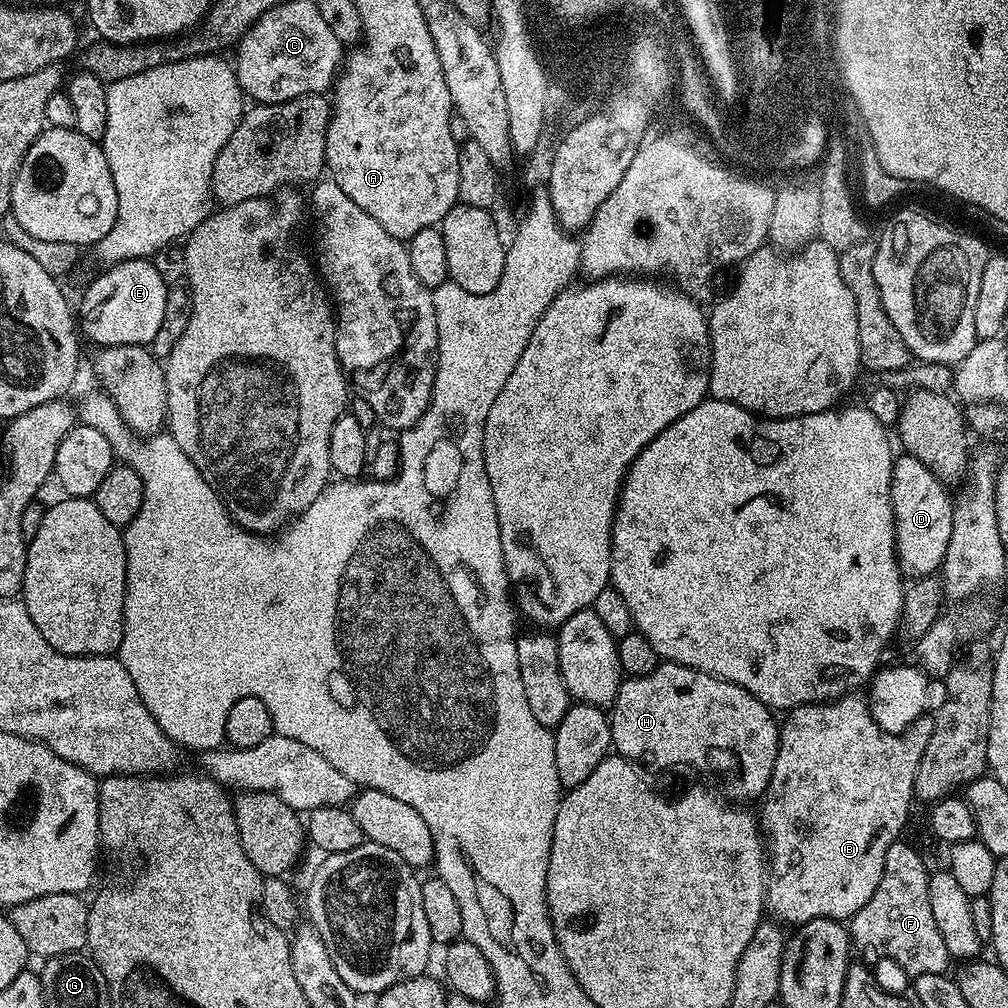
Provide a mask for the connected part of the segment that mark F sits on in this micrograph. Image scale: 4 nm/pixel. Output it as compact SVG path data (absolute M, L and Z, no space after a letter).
M897 842L886 850L882 882L878 882L878 890L874 890L874 898L858 910L850 921L850 936L857 945L864 948L884 948L884 952L900 968L909 972L909 977L915 978L922 974L944 974L949 971L950 957L946 950L946 942L942 942L942 934L938 934L938 925L934 923L934 914L930 911L930 886L928 878L930 868L924 865L924 860L905 842Z

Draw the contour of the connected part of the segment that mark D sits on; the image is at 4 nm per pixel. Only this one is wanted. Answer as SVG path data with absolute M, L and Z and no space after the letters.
M907 454L895 457L892 465L892 485L890 486L890 498L892 509L896 519L896 563L899 564L901 573L908 578L930 576L941 571L946 554L946 546L950 542L950 530L952 529L953 497L948 497L945 481L939 480L936 475L918 458Z

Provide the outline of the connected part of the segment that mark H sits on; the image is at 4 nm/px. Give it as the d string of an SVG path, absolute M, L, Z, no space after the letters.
M662 662L650 674L633 676L621 683L616 701L610 706L612 748L625 760L637 765L676 768L681 764L684 768L692 767L700 772L709 772L714 779L720 780L719 791L729 801L759 801L772 782L772 771L780 745L780 724L772 716L775 716L773 709L766 707L742 686L705 672L696 672L681 664Z

